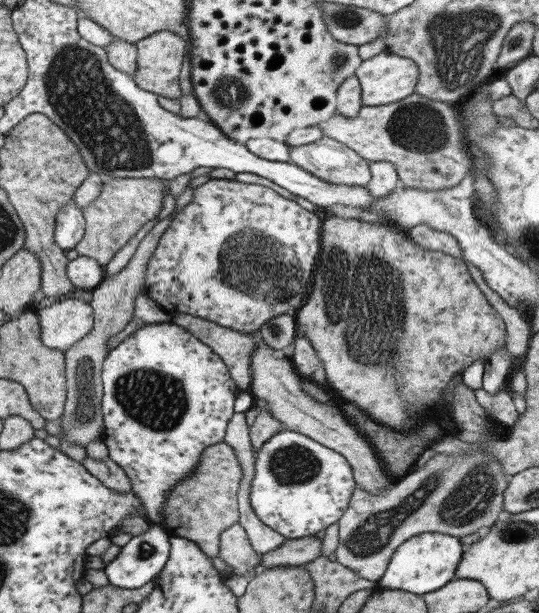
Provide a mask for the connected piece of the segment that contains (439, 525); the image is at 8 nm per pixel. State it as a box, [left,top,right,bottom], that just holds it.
[336,451,508,581]

